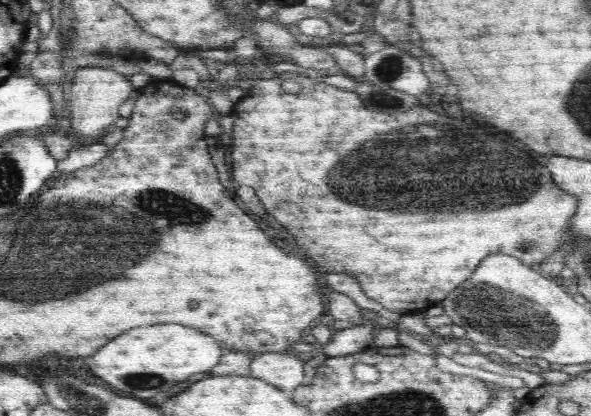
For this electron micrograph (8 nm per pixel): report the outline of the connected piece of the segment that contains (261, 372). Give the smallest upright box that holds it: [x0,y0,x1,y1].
[250,353,304,393]

